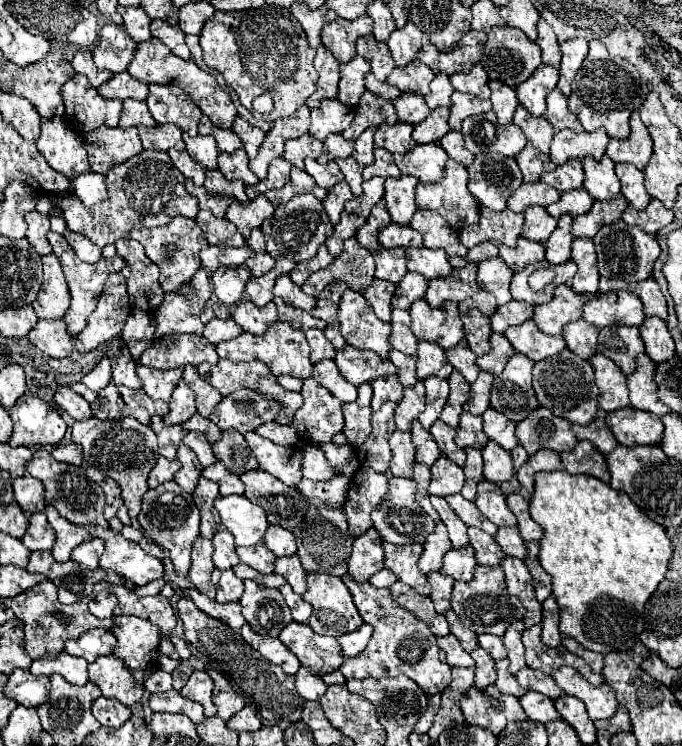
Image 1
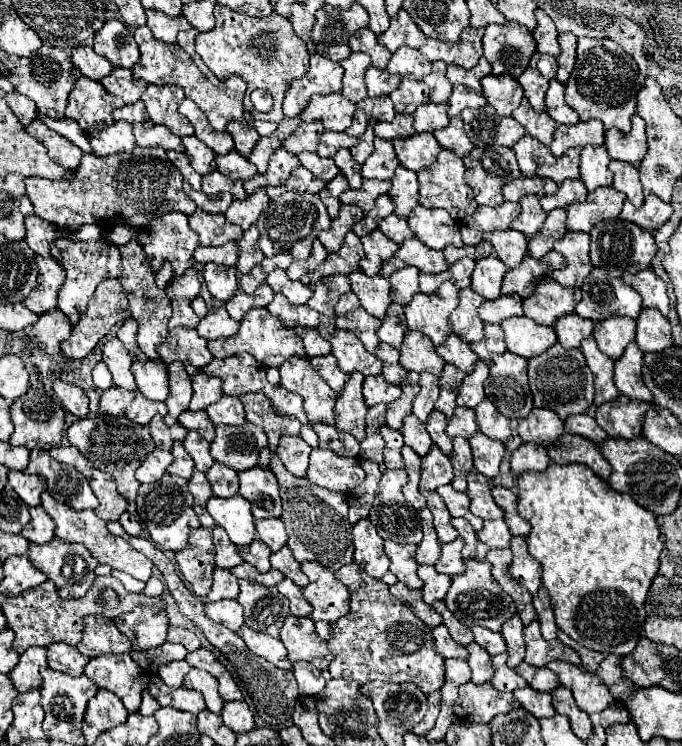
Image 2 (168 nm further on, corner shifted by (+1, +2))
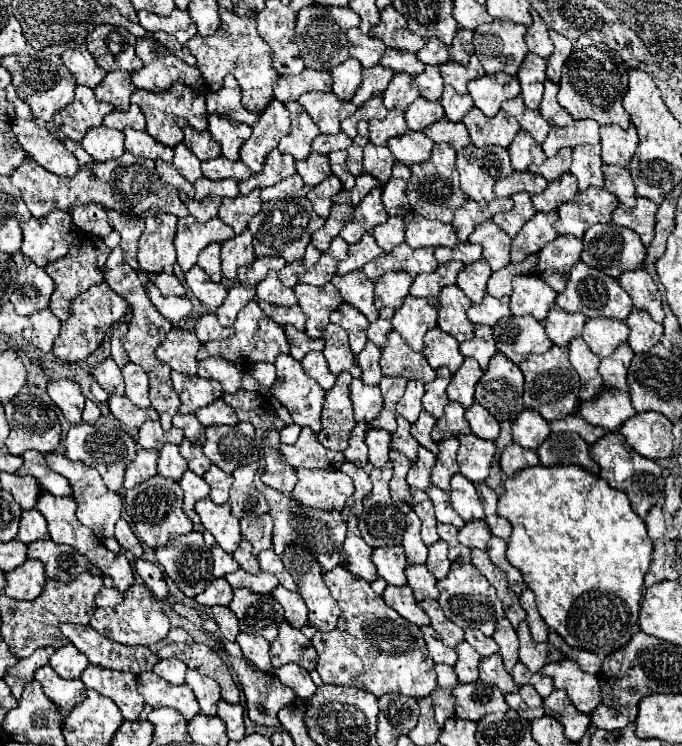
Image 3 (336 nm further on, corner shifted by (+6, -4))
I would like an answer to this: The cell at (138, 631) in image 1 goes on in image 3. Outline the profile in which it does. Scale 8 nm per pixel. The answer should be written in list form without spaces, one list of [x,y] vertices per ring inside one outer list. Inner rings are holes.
[[[134,584],[134,588],[130,588],[124,594],[122,604],[114,606],[114,608],[98,608],[94,612],[90,626],[96,628],[102,636],[108,636],[110,640],[116,640],[126,646],[152,646],[166,638],[166,634],[170,630],[170,620],[162,608],[162,602],[158,598],[154,598],[144,586]]]

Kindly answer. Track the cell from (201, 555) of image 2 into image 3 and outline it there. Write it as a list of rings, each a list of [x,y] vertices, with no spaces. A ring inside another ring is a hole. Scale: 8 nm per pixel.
[[[190,532],[186,536],[172,538],[164,548],[154,550],[156,560],[176,586],[194,598],[212,580],[212,552],[206,548],[202,532]]]

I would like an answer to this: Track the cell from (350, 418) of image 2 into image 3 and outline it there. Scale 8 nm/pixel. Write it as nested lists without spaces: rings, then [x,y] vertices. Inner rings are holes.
[[[342,372],[332,390],[326,392],[324,412],[322,412],[322,430],[318,440],[332,450],[348,448],[350,430],[356,426],[350,400],[350,380],[348,372]]]

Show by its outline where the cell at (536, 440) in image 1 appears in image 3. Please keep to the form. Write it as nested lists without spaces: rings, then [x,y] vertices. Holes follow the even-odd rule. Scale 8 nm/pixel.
[[[524,410],[512,424],[512,436],[516,444],[536,450],[550,436],[550,424],[538,412]]]

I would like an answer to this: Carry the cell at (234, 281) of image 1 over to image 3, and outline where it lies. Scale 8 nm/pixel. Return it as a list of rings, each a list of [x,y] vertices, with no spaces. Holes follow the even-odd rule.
[[[194,266],[186,272],[186,286],[194,292],[200,302],[208,304],[210,308],[218,308],[228,294],[226,286],[220,282],[212,282],[200,266]]]

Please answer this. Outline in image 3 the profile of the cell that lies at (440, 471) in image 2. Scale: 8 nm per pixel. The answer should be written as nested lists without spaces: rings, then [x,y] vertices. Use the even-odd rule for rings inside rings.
[[[418,448],[418,460],[412,462],[412,468],[408,470],[408,484],[412,488],[418,488],[418,490],[428,490],[428,486],[432,484],[430,478],[432,478],[432,468],[436,464],[436,456],[428,450],[428,448]]]

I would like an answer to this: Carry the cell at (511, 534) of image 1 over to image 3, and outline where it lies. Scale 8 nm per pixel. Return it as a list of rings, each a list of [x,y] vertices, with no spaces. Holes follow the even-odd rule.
[[[484,520],[468,522],[458,534],[460,544],[464,544],[468,548],[480,548],[480,550],[488,548],[490,538],[492,538],[492,532],[488,530],[488,524]]]

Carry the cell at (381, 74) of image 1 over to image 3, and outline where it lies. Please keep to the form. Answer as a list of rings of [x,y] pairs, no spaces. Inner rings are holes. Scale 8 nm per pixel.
[[[352,28],[348,32],[348,46],[350,46],[350,56],[358,58],[364,68],[378,66],[386,52],[386,46],[380,44],[380,40],[368,34],[362,34],[360,28]]]

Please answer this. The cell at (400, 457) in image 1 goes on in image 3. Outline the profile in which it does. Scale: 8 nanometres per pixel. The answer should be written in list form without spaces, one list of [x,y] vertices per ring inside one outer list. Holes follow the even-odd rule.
[[[370,428],[366,434],[366,444],[370,448],[368,452],[368,460],[370,464],[374,464],[376,468],[392,468],[392,460],[390,460],[390,434],[384,430],[376,430]]]

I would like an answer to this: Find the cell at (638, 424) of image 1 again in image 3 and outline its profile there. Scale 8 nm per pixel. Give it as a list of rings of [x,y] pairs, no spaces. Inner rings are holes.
[[[604,388],[604,392],[596,396],[596,400],[582,402],[578,410],[588,424],[600,426],[608,432],[618,432],[626,420],[636,416],[636,410],[630,402],[630,394],[608,388]]]

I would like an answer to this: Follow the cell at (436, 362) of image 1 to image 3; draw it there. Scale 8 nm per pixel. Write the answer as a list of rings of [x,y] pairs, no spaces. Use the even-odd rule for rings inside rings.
[[[398,332],[388,334],[388,344],[382,348],[380,368],[384,376],[406,376],[408,380],[426,380],[432,382],[436,378],[436,370],[424,360],[424,354],[414,352]]]

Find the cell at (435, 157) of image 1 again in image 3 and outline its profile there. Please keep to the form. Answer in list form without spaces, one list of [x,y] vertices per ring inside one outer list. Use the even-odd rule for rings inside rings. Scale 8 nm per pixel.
[[[408,130],[404,136],[396,136],[392,140],[388,140],[386,144],[392,152],[392,156],[400,162],[400,164],[406,164],[406,166],[412,166],[412,164],[422,164],[430,158],[432,154],[432,140],[428,140],[426,134],[422,132],[412,132]]]

